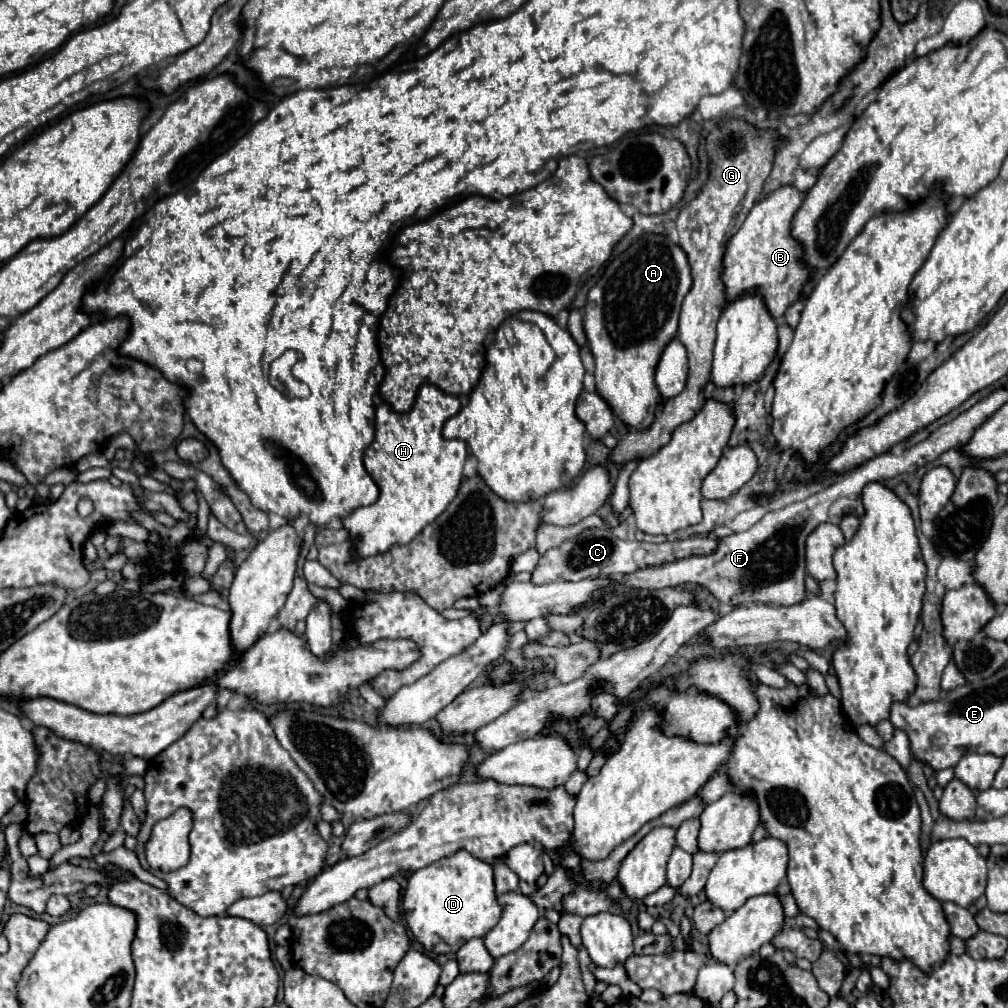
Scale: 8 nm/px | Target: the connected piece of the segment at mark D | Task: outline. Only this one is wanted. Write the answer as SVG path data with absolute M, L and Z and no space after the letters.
M466 850L416 870L408 878L402 908L414 938L436 954L454 954L464 942L484 938L502 916L502 906L494 894L492 866L470 856Z

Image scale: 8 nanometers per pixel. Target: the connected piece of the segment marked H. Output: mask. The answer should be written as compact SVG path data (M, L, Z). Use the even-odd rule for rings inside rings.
M432 384L420 388L412 410L404 414L398 414L386 402L376 408L376 438L364 454L364 464L368 474L380 488L380 496L368 508L358 508L346 518L342 518L342 526L350 534L352 552L356 552L356 560L388 552L396 544L412 542L412 538L424 526L432 524L448 508L452 498L456 498L458 486L462 482L462 468L468 458L468 446L464 440L446 440L442 436L442 426L450 416L458 414L458 410L460 410L460 400L452 394L442 392L438 386Z

